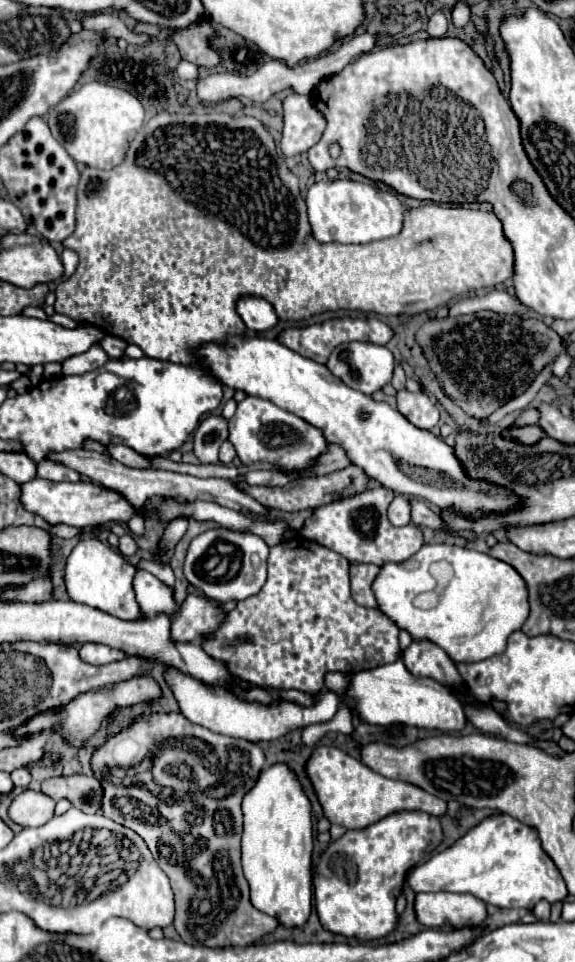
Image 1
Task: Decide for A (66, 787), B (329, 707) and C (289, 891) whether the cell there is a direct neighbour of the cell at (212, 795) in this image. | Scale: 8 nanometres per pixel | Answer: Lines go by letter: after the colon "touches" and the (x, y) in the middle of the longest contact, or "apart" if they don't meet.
A: touches (103, 791)
B: touches (215, 731)
C: touches (241, 854)

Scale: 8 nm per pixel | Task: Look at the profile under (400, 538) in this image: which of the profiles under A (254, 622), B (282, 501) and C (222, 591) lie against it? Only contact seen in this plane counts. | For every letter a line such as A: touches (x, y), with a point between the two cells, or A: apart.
A: touches (326, 547)
B: touches (339, 499)
C: apart

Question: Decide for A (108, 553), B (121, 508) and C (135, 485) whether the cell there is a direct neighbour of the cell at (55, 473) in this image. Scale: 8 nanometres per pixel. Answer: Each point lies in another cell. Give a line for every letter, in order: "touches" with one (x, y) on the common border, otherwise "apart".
A: apart
B: touches (59, 481)
C: touches (65, 466)

